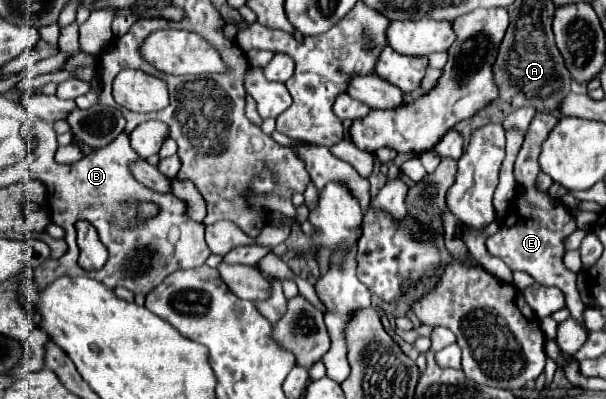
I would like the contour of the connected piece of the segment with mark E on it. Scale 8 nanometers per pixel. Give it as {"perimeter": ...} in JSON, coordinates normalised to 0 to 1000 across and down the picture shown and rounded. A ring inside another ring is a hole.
{"perimeter":[[[884,283],[884,293],[878,298],[865,343],[865,363],[848,409],[848,444],[855,459],[855,484],[861,494],[855,494],[848,514],[842,519],[835,549],[825,564],[825,579],[802,599],[802,624],[809,639],[828,649],[845,679],[865,679],[878,689],[881,704],[891,714],[921,719],[934,739],[934,769],[941,774],[944,794],[960,810],[960,779],[967,764],[960,759],[954,719],[950,719],[950,684],[937,679],[927,659],[927,644],[931,644],[927,604],[950,574],[947,544],[937,529],[937,519],[927,514],[927,504],[908,499],[901,484],[884,474],[884,439],[891,434],[891,414],[888,414],[891,363],[917,308],[921,298],[911,283]]]}

